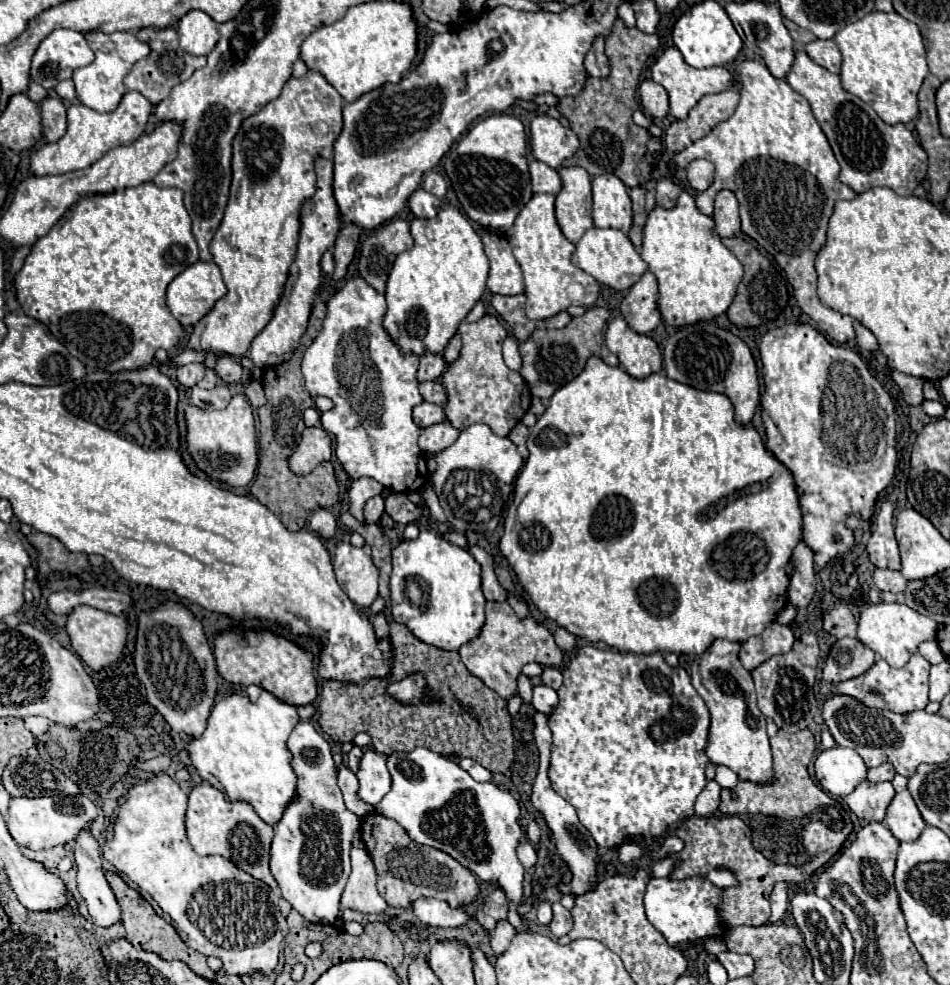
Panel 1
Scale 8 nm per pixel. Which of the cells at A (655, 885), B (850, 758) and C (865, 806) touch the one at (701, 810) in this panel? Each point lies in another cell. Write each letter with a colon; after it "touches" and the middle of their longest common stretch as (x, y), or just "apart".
A: apart
B: apart
C: apart

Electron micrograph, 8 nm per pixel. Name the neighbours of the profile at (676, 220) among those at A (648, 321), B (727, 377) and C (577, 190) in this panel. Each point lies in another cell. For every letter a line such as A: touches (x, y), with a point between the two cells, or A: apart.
A: touches (658, 293)
B: touches (697, 322)
C: apart

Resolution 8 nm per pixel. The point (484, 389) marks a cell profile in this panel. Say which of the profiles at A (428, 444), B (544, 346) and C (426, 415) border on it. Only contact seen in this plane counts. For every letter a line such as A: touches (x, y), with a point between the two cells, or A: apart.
A: touches (452, 425)
B: touches (526, 383)
C: touches (444, 412)

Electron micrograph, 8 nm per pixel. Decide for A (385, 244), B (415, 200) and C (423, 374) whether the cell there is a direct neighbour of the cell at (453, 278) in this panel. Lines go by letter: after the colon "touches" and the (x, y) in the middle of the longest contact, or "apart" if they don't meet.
A: touches (399, 254)
B: touches (428, 218)
C: touches (431, 353)

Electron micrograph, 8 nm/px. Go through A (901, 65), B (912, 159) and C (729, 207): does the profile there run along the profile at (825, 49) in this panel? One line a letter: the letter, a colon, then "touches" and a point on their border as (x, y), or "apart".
A: touches (840, 54)
B: touches (816, 62)
C: apart

